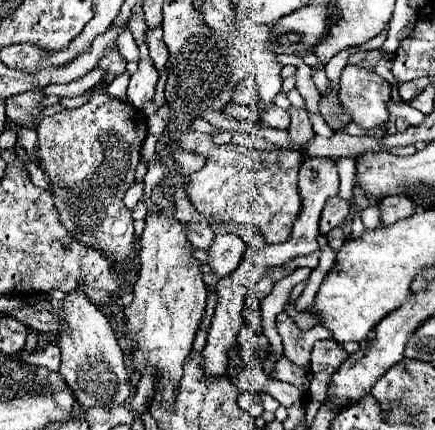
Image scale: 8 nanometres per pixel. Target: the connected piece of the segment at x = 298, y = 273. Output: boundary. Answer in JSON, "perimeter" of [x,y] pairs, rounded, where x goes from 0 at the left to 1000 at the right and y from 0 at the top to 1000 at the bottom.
{"perimeter":[[[678,623],[660,647],[641,651],[632,660],[628,679],[605,698],[605,712],[600,712],[600,726],[605,726],[605,777],[618,786],[623,814],[632,814],[637,823],[651,823],[651,800],[646,800],[646,781],[637,772],[637,758],[632,758],[632,740],[637,740],[637,730],[646,730],[655,721],[655,707],[664,698],[669,670],[683,656],[706,651],[715,633],[720,633],[715,623]]]}

